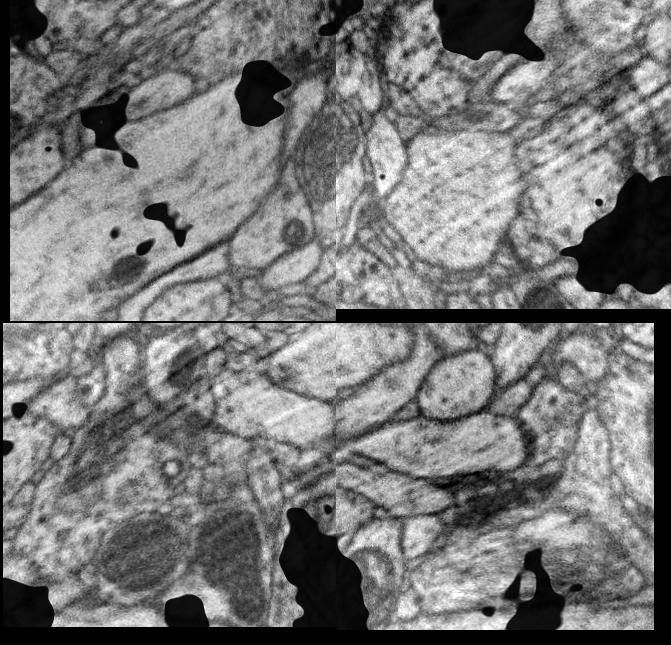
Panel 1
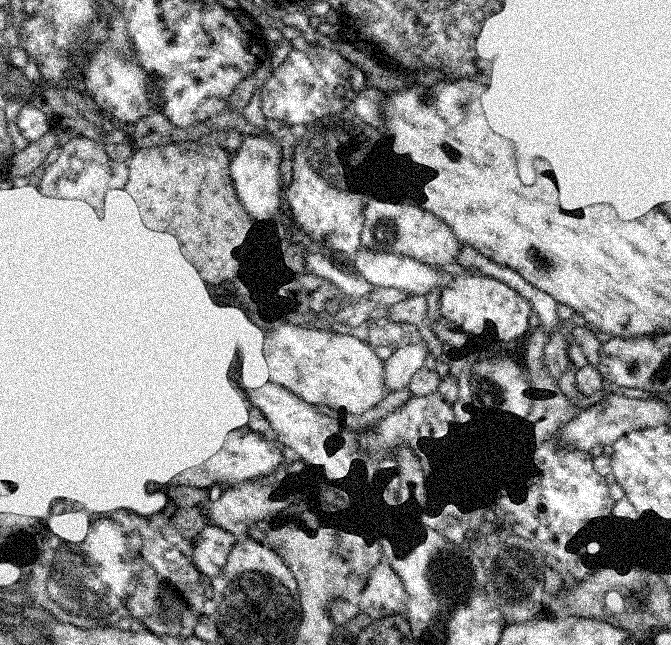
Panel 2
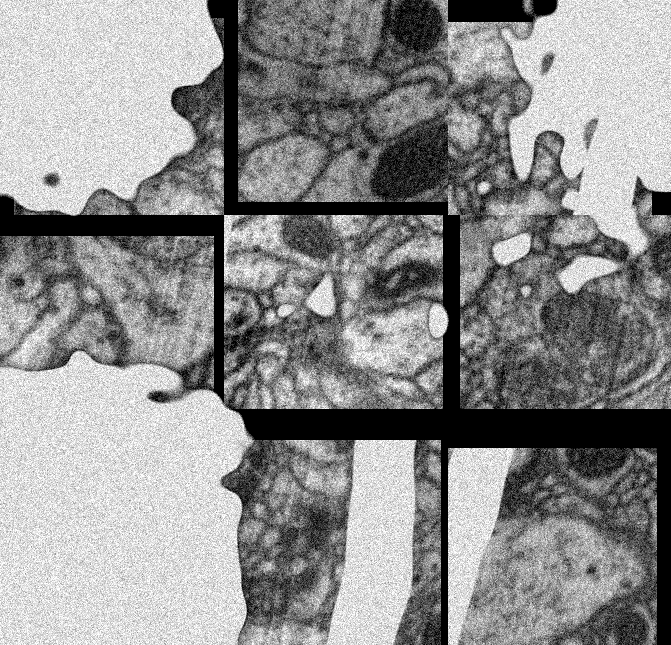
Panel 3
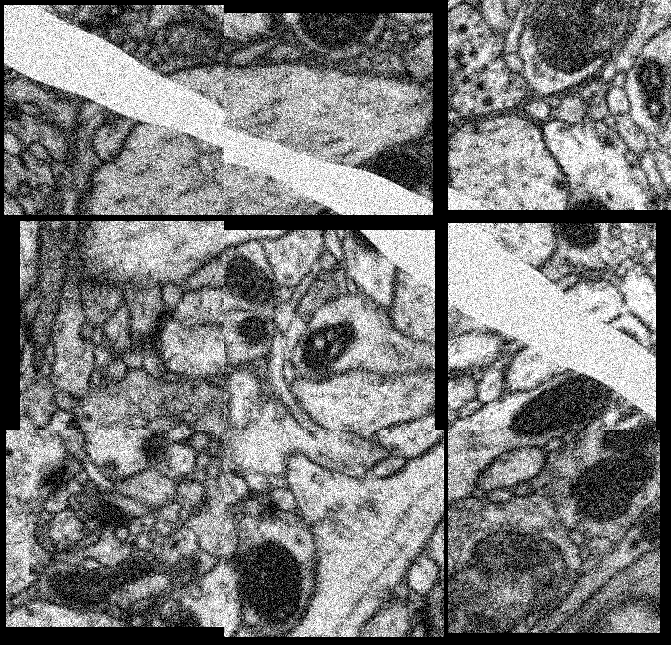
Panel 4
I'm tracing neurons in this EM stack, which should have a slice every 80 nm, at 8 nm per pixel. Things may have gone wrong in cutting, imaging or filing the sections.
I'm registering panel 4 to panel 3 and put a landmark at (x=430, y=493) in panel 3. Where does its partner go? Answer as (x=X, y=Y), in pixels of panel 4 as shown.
(x=181, y=477)

